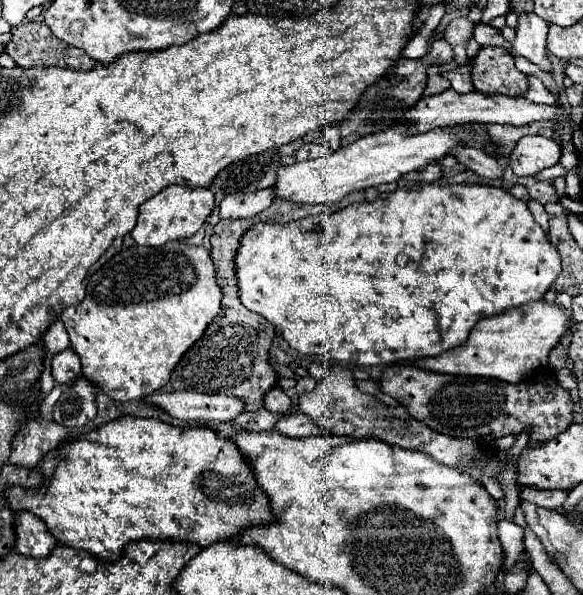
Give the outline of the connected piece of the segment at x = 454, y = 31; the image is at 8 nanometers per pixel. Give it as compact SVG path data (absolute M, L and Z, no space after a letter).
M465 16L463 18L453 18L443 32L443 40L449 42L449 46L453 48L453 60L457 62L457 66L467 62L465 48L467 48L469 38L473 36L473 26L475 24L469 22Z

